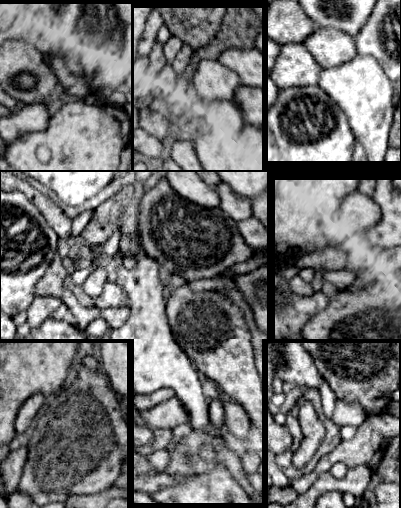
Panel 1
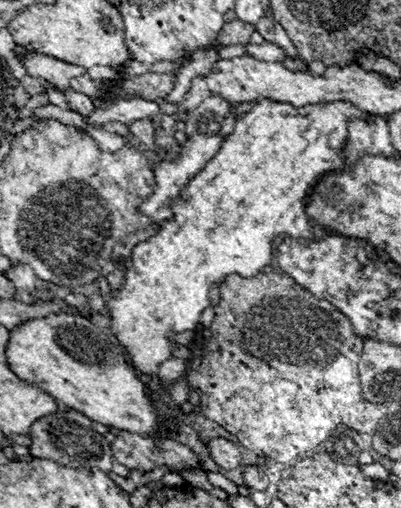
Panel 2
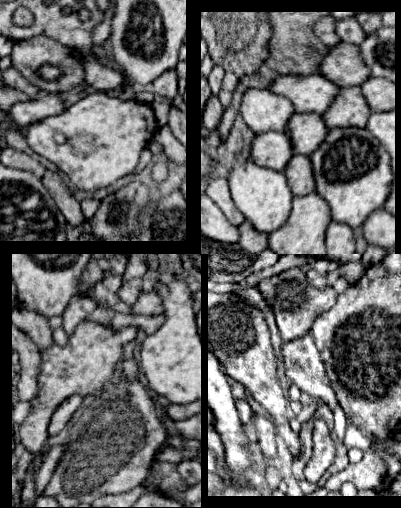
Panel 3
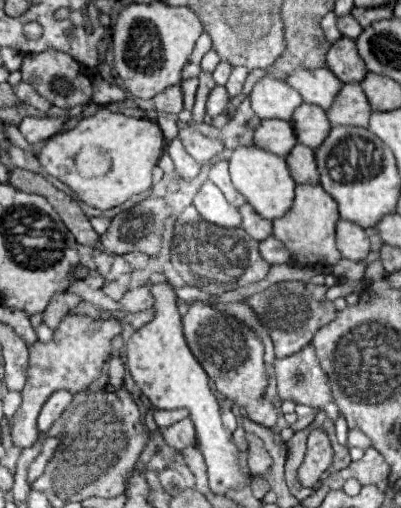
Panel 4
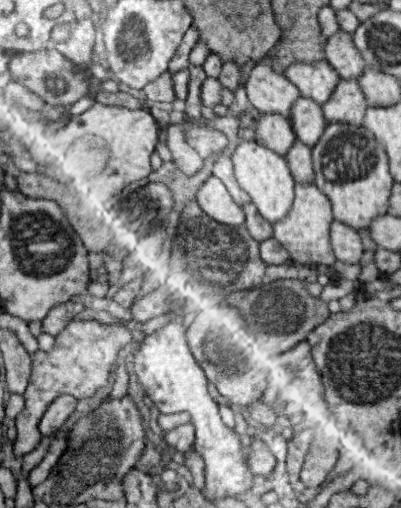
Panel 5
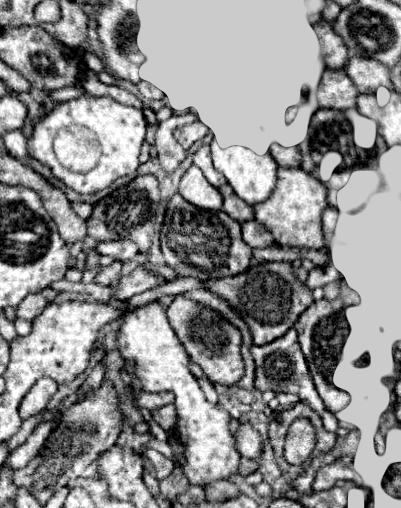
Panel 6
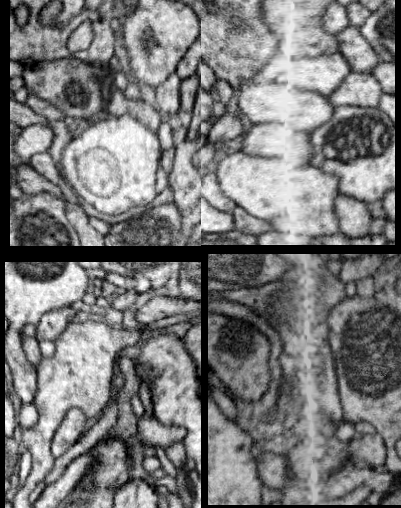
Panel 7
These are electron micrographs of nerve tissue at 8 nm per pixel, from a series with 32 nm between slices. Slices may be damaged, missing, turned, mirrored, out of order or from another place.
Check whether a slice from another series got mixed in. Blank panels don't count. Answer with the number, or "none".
2

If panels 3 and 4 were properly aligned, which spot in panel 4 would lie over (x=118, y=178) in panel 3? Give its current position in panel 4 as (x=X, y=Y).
(x=131, y=197)

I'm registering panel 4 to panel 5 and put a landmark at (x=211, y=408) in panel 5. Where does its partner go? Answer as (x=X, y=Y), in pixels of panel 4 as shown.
(x=209, y=405)

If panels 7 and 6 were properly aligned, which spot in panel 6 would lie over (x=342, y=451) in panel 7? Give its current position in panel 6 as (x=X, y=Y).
(x=329, y=443)

